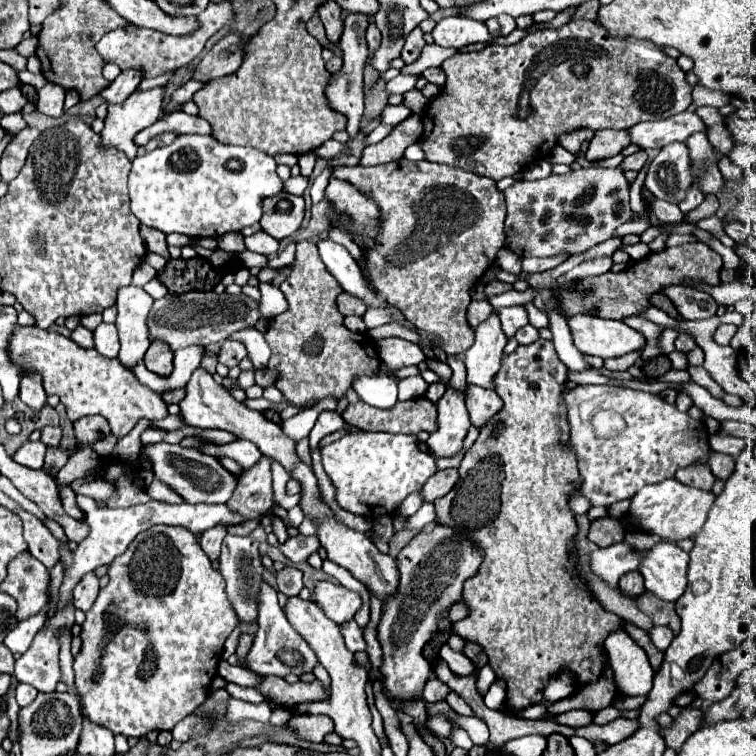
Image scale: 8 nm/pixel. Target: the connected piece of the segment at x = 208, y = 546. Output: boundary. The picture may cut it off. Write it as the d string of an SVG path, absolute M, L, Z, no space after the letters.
M218 526L218 528L210 528L202 534L200 538L200 548L210 556L212 562L218 560L218 554L220 554L220 546L222 546L222 540L224 536L228 534L228 526Z

